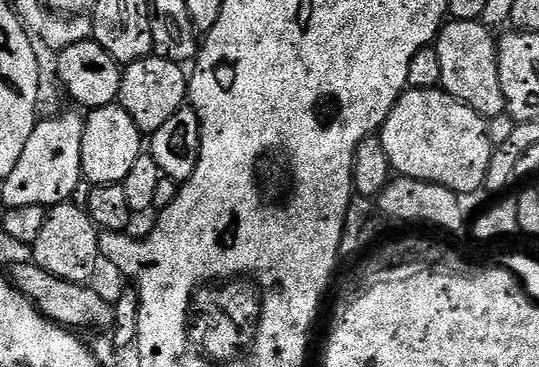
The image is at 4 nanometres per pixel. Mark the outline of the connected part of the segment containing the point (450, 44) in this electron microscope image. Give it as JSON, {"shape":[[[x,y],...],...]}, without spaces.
{"shape":[[[448,20],[439,30],[433,48],[441,62],[441,88],[454,101],[467,105],[478,117],[490,119],[501,115],[507,107],[501,91],[499,49],[496,34],[491,34],[482,20]]]}

